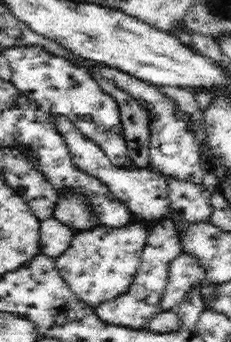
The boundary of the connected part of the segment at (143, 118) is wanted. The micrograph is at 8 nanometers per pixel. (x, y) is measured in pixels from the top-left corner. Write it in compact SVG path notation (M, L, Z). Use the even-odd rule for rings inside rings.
M100 76L96 78L98 85L118 101L132 166L150 168L150 138L154 116L149 113L145 101L133 97L131 91L121 90L112 80Z

